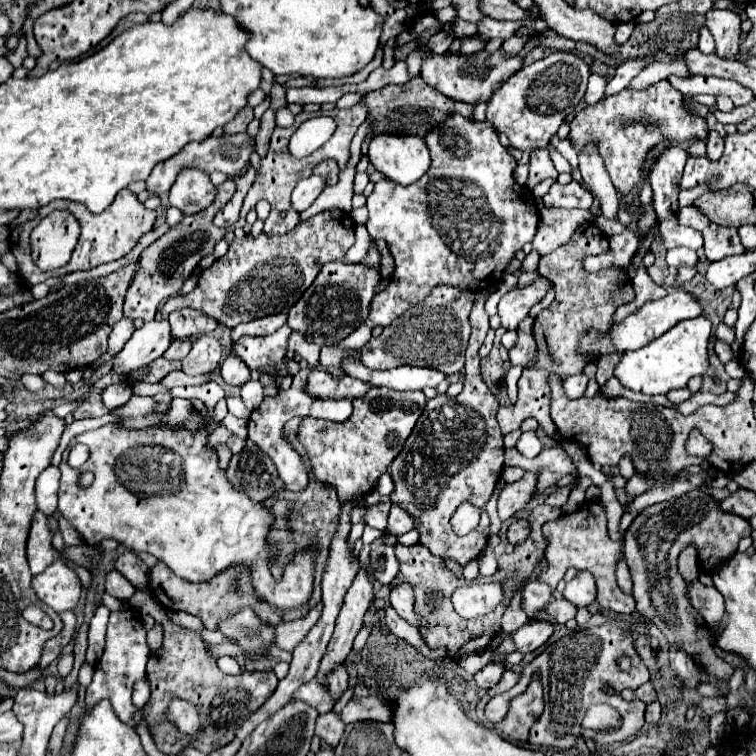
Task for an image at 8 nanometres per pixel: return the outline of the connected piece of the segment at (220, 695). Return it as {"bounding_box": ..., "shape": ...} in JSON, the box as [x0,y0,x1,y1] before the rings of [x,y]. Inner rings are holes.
{"bounding_box":[129,591,279,753],"shape":[[[137,591],[129,599],[129,605],[133,605],[135,609],[145,609],[157,623],[163,625],[163,645],[151,653],[149,663],[147,663],[147,681],[153,691],[151,691],[151,701],[145,709],[145,715],[147,715],[147,723],[149,723],[155,745],[163,753],[171,753],[171,737],[173,737],[177,751],[181,751],[185,747],[183,745],[185,741],[187,741],[187,745],[195,741],[197,745],[191,745],[191,747],[199,749],[201,753],[211,753],[211,751],[227,745],[235,737],[237,727],[251,715],[251,711],[257,711],[275,691],[275,687],[279,683],[275,673],[273,671],[271,673],[241,673],[237,677],[225,675],[217,667],[217,661],[207,655],[201,635],[191,629],[171,623],[169,617],[165,615],[165,609],[159,605],[157,599],[153,599],[151,591]],[[175,697],[183,697],[199,709],[201,719],[203,719],[203,735],[181,739],[179,731],[175,731],[175,727],[167,725],[165,711],[167,711],[171,699],[175,699]]]}

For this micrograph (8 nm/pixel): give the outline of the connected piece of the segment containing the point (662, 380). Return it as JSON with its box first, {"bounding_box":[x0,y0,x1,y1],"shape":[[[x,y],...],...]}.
{"bounding_box":[615,317,711,395],"shape":[[[693,317],[683,323],[677,323],[677,327],[671,327],[671,331],[647,343],[647,347],[625,351],[615,367],[615,377],[623,387],[645,395],[659,395],[671,389],[685,387],[693,375],[701,375],[709,367],[707,359],[709,335],[711,321],[705,317]]]}

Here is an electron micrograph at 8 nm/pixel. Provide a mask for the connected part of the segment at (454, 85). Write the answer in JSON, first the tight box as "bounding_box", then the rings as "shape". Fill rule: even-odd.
{"bounding_box":[421,49,523,103],"shape":[[[485,49],[473,53],[473,55],[463,55],[463,53],[453,53],[447,51],[443,55],[425,55],[423,65],[421,65],[421,77],[441,91],[443,95],[463,101],[463,103],[481,103],[491,97],[491,91],[499,87],[499,83],[507,81],[513,73],[517,73],[523,67],[523,57],[505,57],[505,53],[499,49],[495,53],[489,53]]]}

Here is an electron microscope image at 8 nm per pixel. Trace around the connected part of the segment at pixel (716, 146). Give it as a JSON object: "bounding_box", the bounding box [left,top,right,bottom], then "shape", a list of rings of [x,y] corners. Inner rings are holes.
{"bounding_box":[707,131,723,161],"shape":[[[711,131],[707,137],[707,159],[719,161],[721,155],[723,155],[723,137],[719,137],[715,131]]]}

